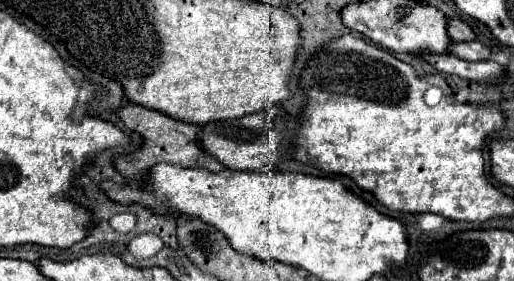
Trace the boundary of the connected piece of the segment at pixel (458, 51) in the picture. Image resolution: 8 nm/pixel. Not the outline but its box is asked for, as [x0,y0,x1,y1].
[452,41,492,61]

